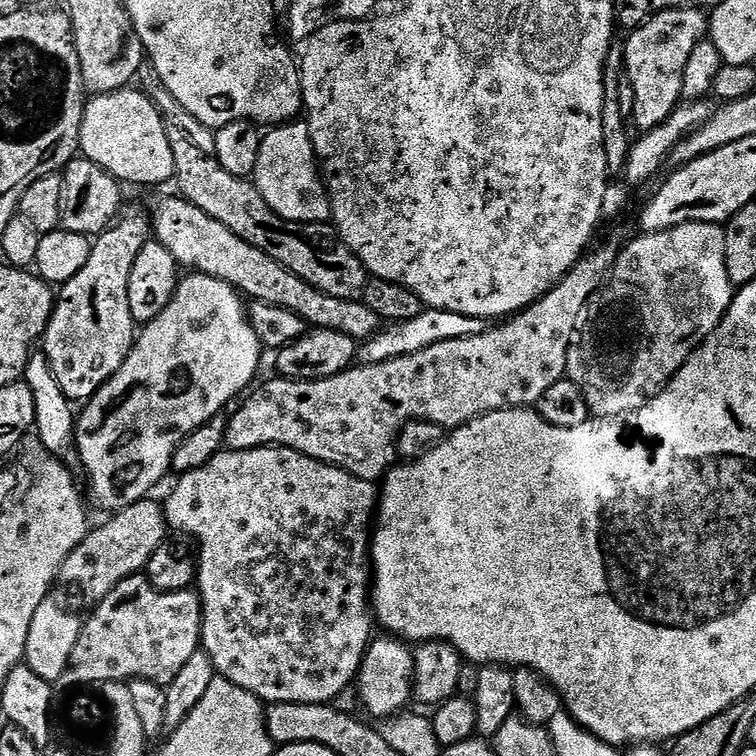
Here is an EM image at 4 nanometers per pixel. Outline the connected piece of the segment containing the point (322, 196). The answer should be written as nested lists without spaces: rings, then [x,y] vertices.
[[[307,123],[278,124],[263,133],[254,183],[264,201],[282,218],[307,224],[318,224],[332,219],[332,203],[328,200],[328,190],[318,167]]]

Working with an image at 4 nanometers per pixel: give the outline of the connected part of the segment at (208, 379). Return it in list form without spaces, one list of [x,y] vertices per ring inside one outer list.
[[[205,272],[185,275],[166,310],[139,329],[126,362],[79,409],[78,460],[88,471],[88,484],[97,506],[119,510],[145,499],[151,493],[148,491],[164,475],[169,475],[176,447],[191,432],[221,415],[223,408],[255,378],[260,368],[260,352],[260,339],[254,334],[245,301],[236,287]]]

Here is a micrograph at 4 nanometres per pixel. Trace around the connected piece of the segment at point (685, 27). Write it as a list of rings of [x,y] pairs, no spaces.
[[[671,8],[658,12],[638,28],[627,33],[624,49],[624,72],[634,90],[631,123],[647,130],[666,122],[682,100],[682,70],[694,46],[708,35],[709,17],[699,8]]]

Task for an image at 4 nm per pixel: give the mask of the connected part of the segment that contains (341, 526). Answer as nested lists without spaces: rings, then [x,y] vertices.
[[[269,446],[251,448],[245,452],[221,450],[212,460],[207,460],[198,470],[190,470],[179,477],[168,501],[163,501],[164,516],[169,529],[191,538],[198,545],[195,587],[200,605],[204,608],[204,621],[200,631],[203,651],[210,654],[217,673],[223,679],[234,682],[253,692],[261,702],[306,702],[307,704],[331,704],[352,682],[359,677],[364,654],[374,639],[374,613],[372,611],[372,586],[374,569],[370,555],[374,517],[378,512],[378,488],[371,480],[352,476],[336,464],[324,464],[289,448]]]

